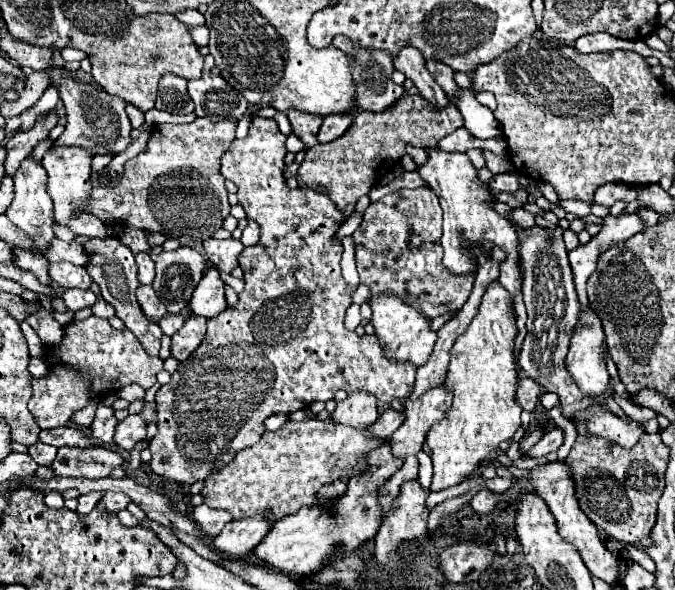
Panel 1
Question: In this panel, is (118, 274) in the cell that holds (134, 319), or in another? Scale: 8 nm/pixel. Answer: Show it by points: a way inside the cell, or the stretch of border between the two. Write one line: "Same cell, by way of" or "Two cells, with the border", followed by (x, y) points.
Same cell, by way of (124, 297)

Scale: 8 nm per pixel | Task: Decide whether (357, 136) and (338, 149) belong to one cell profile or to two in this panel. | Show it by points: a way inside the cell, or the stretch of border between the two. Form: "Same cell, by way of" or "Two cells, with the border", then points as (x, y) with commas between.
Same cell, by way of (345, 141)

